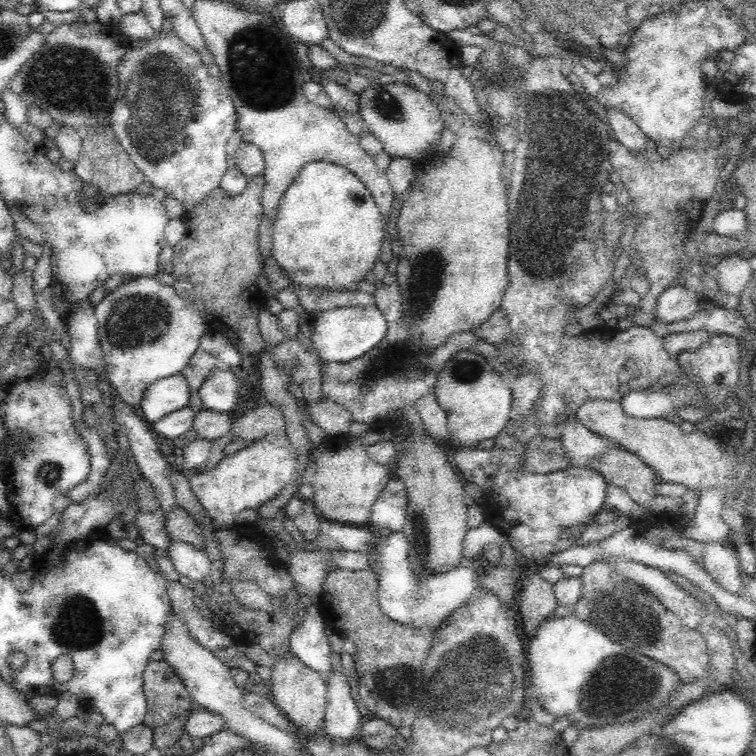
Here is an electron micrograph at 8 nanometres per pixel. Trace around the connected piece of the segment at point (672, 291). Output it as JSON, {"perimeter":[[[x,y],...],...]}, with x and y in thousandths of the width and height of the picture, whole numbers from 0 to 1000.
{"perimeter":[[[903,372],[886,377],[870,392],[865,414],[866,425],[886,429],[913,421],[921,410],[929,392],[925,384],[907,381]]]}

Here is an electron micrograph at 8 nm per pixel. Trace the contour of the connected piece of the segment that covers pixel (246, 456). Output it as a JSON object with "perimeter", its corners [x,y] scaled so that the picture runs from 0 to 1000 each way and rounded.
{"perimeter":[[[373,566],[352,574],[344,582],[333,583],[308,602],[295,607],[282,620],[269,626],[251,626],[250,639],[259,659],[279,683],[286,696],[306,696],[316,677],[329,672],[343,672],[360,661],[381,638],[394,627],[392,599],[384,587],[378,570]]]}

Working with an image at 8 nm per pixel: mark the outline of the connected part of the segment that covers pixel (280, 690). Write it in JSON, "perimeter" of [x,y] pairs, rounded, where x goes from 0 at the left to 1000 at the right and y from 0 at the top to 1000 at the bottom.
{"perimeter":[[[384,861],[362,877],[358,894],[358,923],[361,930],[389,956],[389,962],[402,972],[415,972],[426,967],[431,934],[431,894],[401,881]]]}

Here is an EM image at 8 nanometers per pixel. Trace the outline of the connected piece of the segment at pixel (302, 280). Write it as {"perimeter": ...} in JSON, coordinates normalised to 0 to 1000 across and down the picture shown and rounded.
{"perimeter":[[[410,214],[401,220],[398,230],[370,265],[360,296],[358,340],[394,380],[434,385],[468,382],[474,373],[484,369],[504,336],[505,320],[513,315],[508,299],[509,290],[474,233],[439,214]]]}

